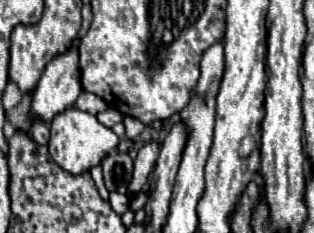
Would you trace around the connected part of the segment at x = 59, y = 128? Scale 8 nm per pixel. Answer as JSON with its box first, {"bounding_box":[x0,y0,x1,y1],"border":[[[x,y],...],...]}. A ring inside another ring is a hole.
{"bounding_box":[48,107,120,175],"border":[[[76,107],[70,111],[64,111],[62,115],[56,115],[50,123],[50,133],[52,133],[52,137],[50,137],[48,149],[50,149],[54,163],[72,175],[82,175],[82,173],[90,171],[92,167],[102,165],[106,155],[110,151],[114,151],[120,141],[118,135],[112,129],[98,123],[98,119],[94,115],[84,113]]]}

